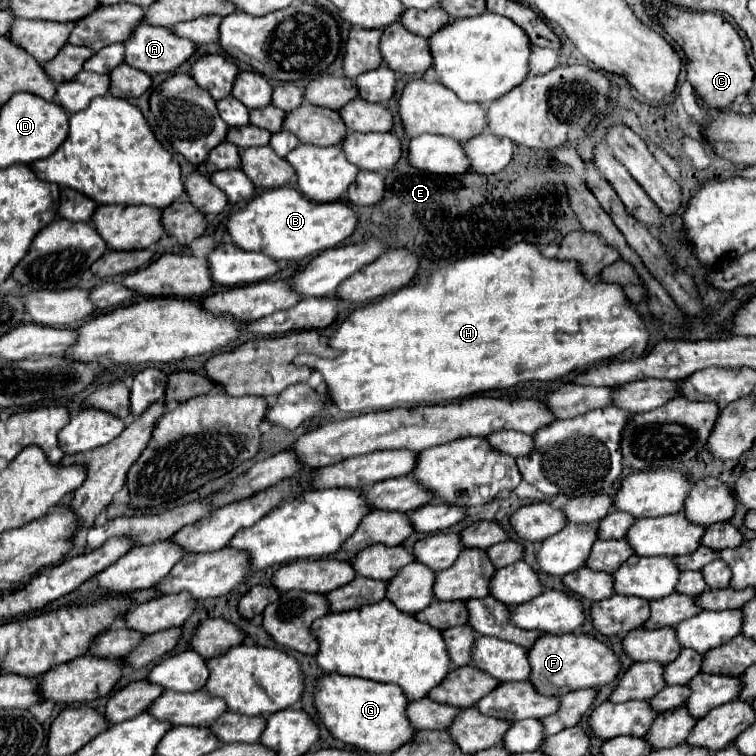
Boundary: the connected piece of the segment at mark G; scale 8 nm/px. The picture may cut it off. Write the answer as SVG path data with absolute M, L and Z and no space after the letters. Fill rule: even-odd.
M343 674L323 676L315 694L319 716L333 736L371 754L391 754L413 740L417 730L407 718L409 702L411 700L397 684L381 684Z

